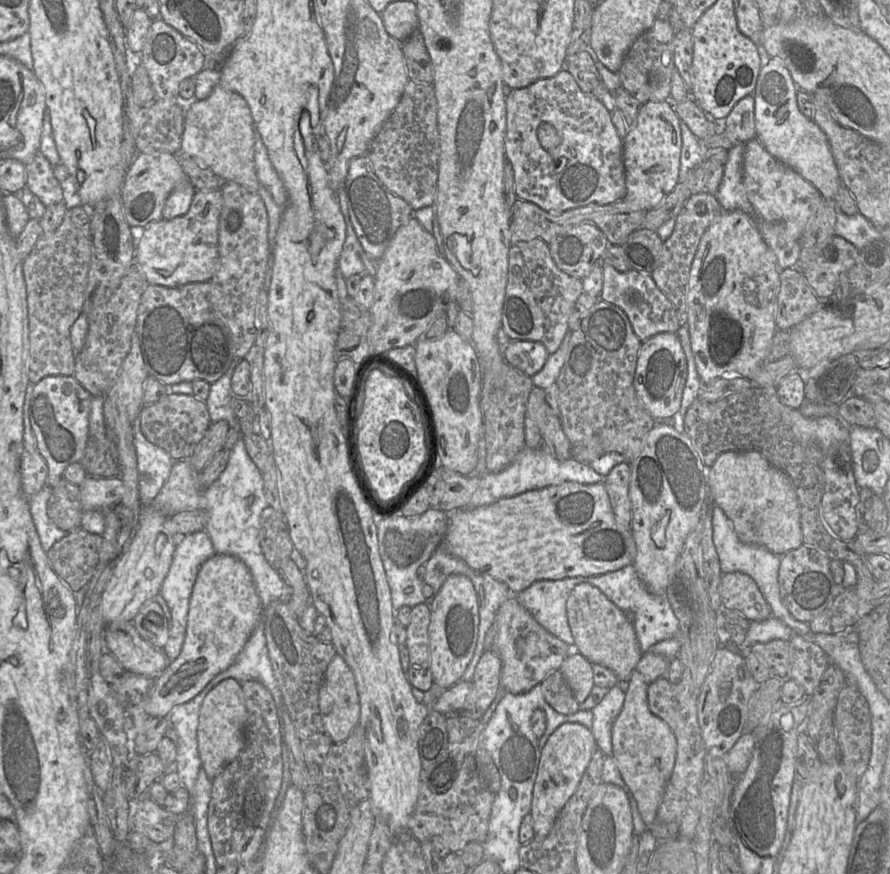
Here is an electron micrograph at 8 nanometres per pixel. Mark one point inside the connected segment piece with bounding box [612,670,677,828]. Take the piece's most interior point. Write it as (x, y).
(644, 747)

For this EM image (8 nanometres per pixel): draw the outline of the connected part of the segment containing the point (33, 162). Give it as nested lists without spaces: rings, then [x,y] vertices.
[[[40,152],[25,165],[26,187],[48,207],[63,201],[63,190],[53,173],[53,165]]]

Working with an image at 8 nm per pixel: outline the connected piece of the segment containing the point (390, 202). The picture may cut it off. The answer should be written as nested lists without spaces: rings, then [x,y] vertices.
[[[359,156],[350,161],[343,187],[347,196],[350,221],[357,240],[367,256],[377,263],[396,231],[408,223],[414,211],[405,200],[385,187],[373,172],[366,156]]]

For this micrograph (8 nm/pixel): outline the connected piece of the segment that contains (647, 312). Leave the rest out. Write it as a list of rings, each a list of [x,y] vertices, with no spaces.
[[[602,264],[603,287],[599,299],[621,308],[627,315],[634,333],[644,342],[663,332],[677,333],[681,327],[671,302],[656,286],[651,273],[629,270],[619,272],[609,264]]]

